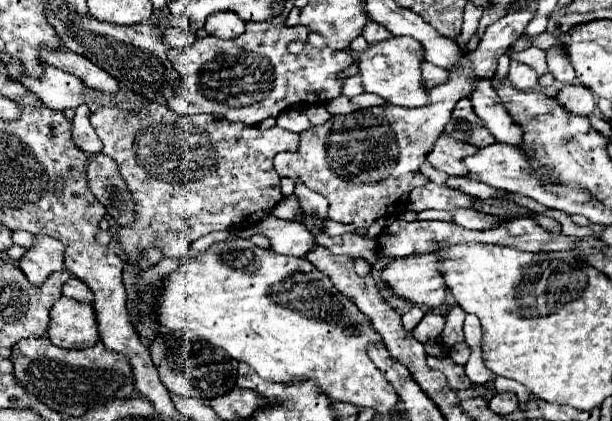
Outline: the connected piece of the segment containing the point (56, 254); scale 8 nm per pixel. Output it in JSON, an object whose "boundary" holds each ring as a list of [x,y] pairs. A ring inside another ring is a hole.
{"boundary":[[[36,236],[36,244],[20,258],[20,268],[32,286],[40,286],[52,272],[64,270],[64,246],[50,236]]]}

